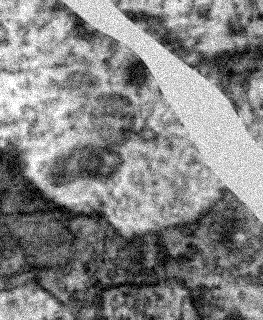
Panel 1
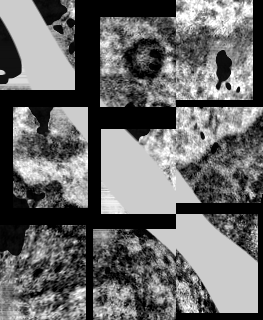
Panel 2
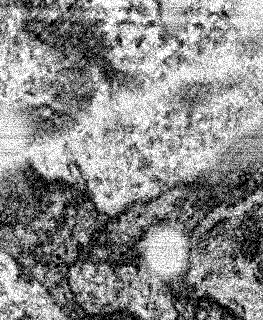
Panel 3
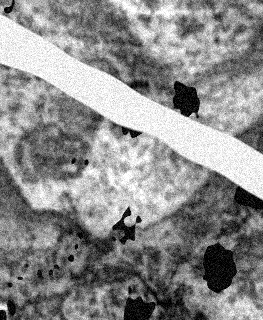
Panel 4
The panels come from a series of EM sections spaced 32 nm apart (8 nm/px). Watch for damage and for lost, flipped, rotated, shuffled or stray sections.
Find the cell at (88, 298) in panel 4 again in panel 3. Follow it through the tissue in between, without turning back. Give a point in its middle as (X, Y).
(101, 289)

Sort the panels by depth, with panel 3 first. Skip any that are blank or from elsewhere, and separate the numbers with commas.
3, 4, 1, 2

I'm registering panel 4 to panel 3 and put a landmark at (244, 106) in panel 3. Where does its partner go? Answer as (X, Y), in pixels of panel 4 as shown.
(247, 105)

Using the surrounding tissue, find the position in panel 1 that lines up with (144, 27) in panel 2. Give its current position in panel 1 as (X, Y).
(146, 25)

